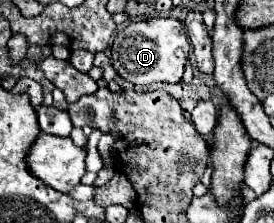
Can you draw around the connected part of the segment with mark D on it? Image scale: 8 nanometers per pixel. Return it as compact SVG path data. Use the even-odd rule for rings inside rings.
M151 18L141 22L129 22L115 32L111 46L111 64L121 78L133 84L153 82L181 82L185 62L189 58L191 44L185 36L183 24L175 18Z

